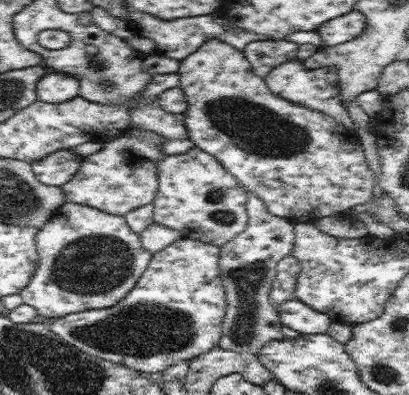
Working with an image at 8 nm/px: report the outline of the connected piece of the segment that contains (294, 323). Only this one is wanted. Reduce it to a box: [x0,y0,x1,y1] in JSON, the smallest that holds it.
[276,298,333,335]

